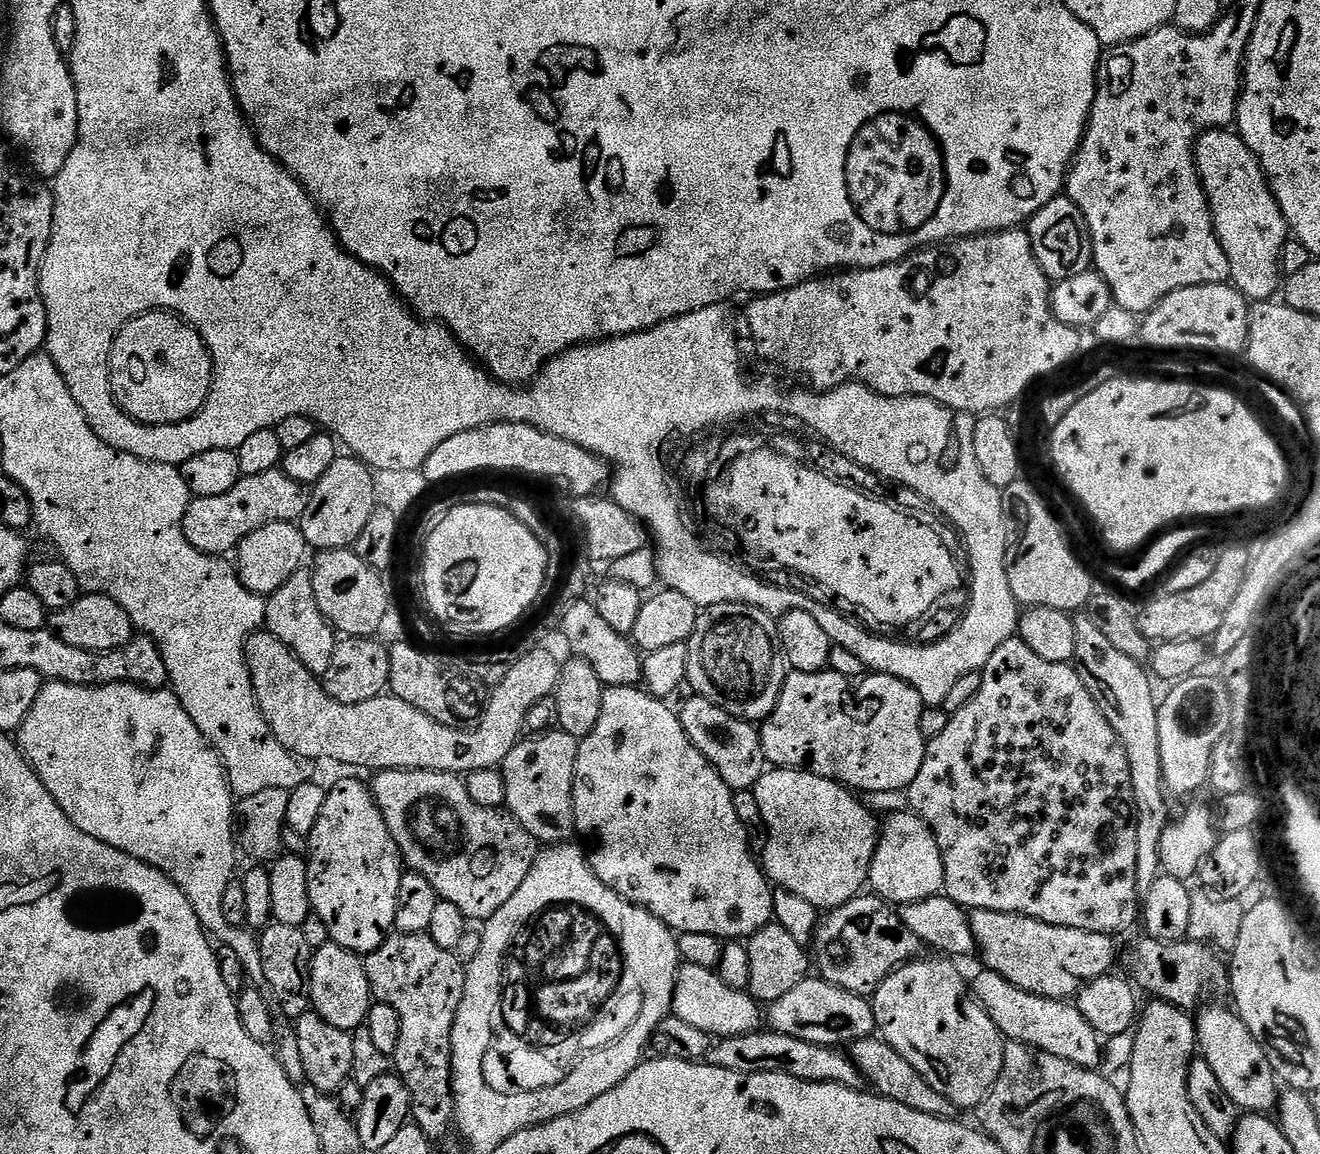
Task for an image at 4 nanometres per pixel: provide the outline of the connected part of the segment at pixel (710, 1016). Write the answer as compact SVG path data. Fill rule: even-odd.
M681 963L676 976L672 1015L682 1018L682 1022L687 1022L697 1030L706 1030L706 1034L713 1038L750 1034L762 1024L761 1005L747 991L726 986L719 971L686 963Z

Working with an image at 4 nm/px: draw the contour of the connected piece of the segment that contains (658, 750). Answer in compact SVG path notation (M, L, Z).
M605 687L604 697L602 698L602 714L598 714L598 726L594 726L594 730L590 730L590 734L585 740L580 741L580 753L576 759L576 781L572 787L572 797L574 798L574 814L576 815L577 833L586 839L592 840L592 848L590 847L590 859L592 861L592 869L598 878L602 878L602 882L606 882L606 886L610 886L610 890L614 890L623 900L628 900L631 904L637 904L646 909L650 914L654 914L654 918L658 918L665 926L671 928L673 932L679 934L689 932L690 934L710 934L711 936L719 936L728 942L736 942L741 938L750 938L758 930L762 930L768 924L773 923L774 913L772 910L772 894L773 885L767 876L764 875L764 869L759 863L756 864L752 847L748 845L748 835L742 826L742 822L738 822L738 813L734 810L734 798L732 797L733 789L728 787L728 783L718 774L718 770L714 770L714 766L709 764L708 759L702 755L694 746L694 742L690 742L690 738L686 734L686 730L682 730L680 725L680 717L675 711L672 712L667 708L663 699L657 698L647 691L641 690L639 687L634 688L609 688Z

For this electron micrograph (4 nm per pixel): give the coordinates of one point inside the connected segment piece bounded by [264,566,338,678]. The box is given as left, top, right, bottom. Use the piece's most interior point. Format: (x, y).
(292, 615)

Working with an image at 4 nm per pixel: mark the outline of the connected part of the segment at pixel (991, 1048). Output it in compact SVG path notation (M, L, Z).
M917 958L903 964L891 972L880 983L878 990L872 993L870 999L876 1019L876 1032L957 1109L975 1110L986 1098L1002 1070L1006 1041L1000 1035L998 1026L994 1026L990 1014L986 1014L984 1007L972 997L969 981L966 976L964 980L963 974L952 965L955 963L948 958L924 959Z

